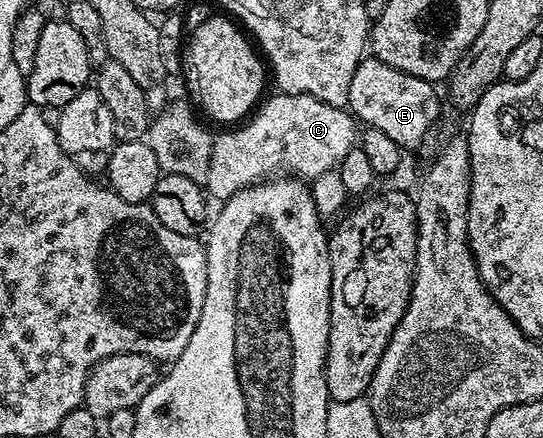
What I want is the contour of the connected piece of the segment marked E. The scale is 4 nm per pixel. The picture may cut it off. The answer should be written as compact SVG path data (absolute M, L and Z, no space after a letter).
M366 56L361 59L359 68L355 68L355 76L351 76L347 109L358 123L366 122L366 127L391 136L402 151L409 152L428 136L429 129L441 114L441 102L433 90L436 90L434 83L399 72L391 68L391 64L383 64L383 60Z

